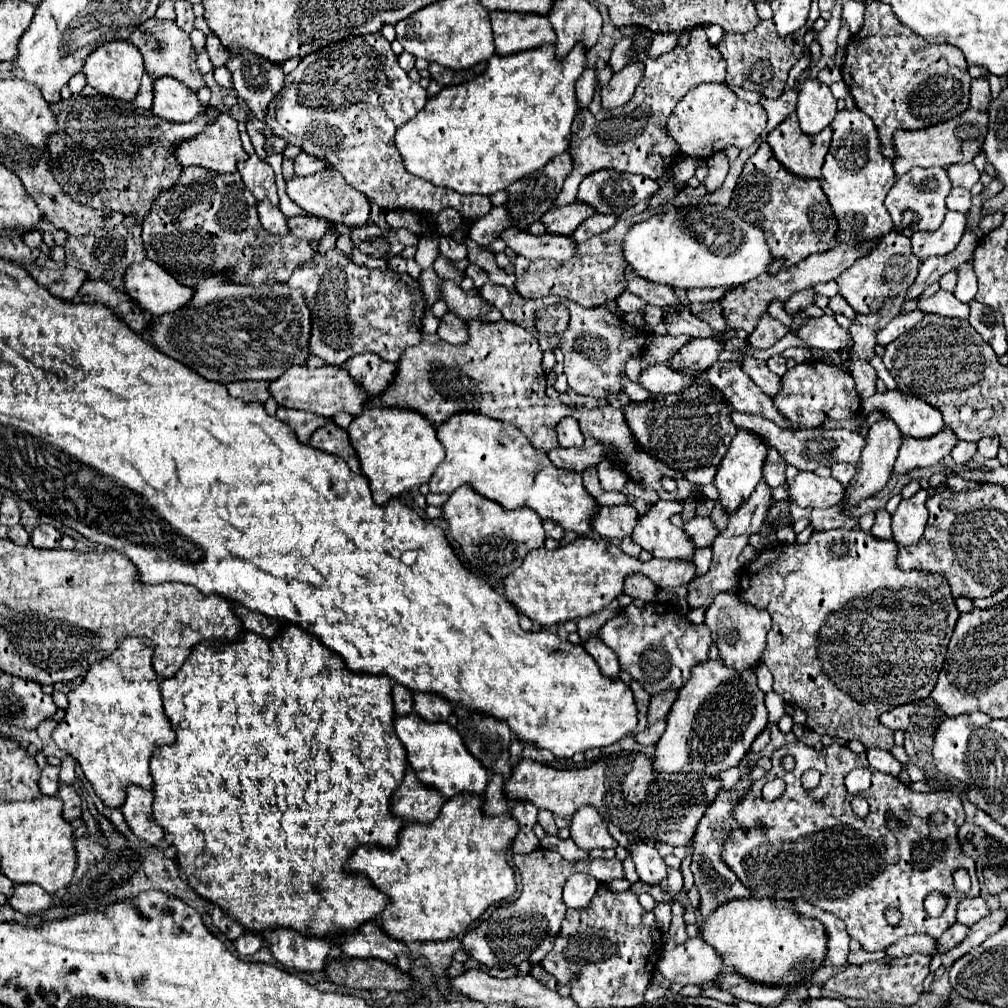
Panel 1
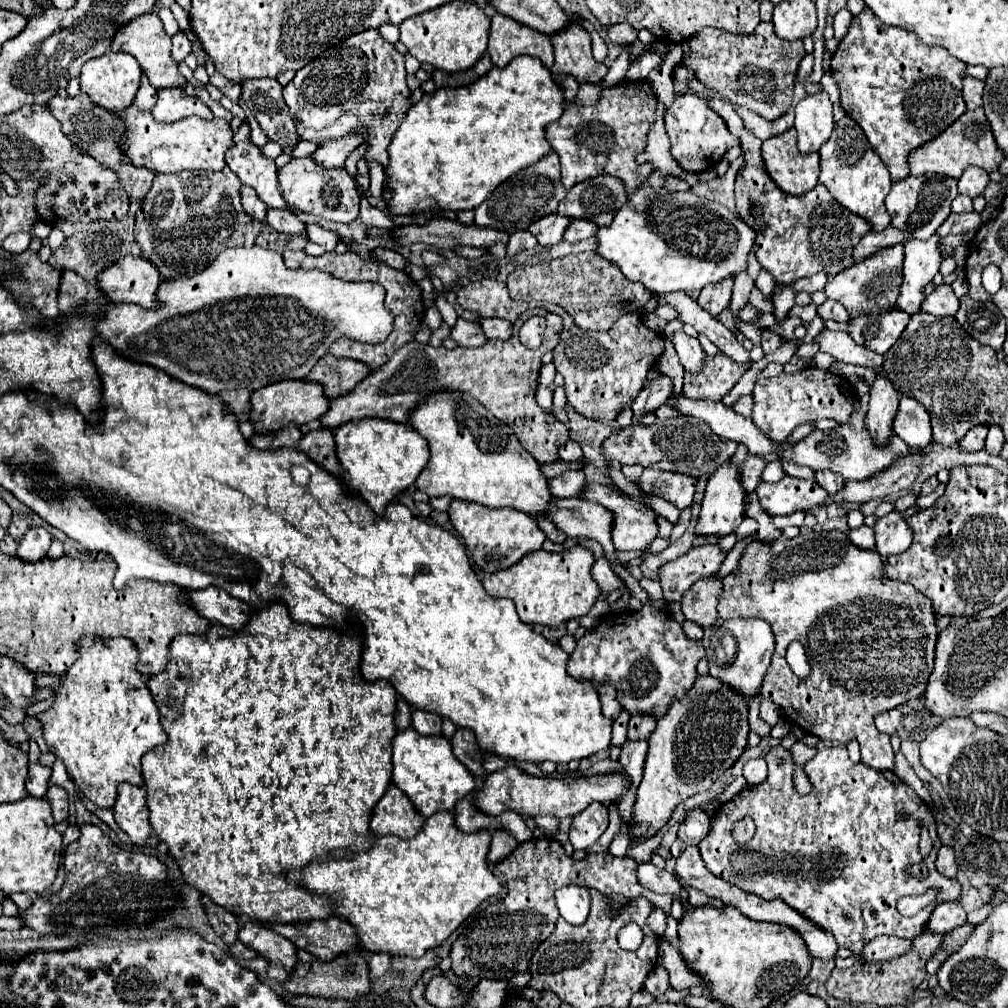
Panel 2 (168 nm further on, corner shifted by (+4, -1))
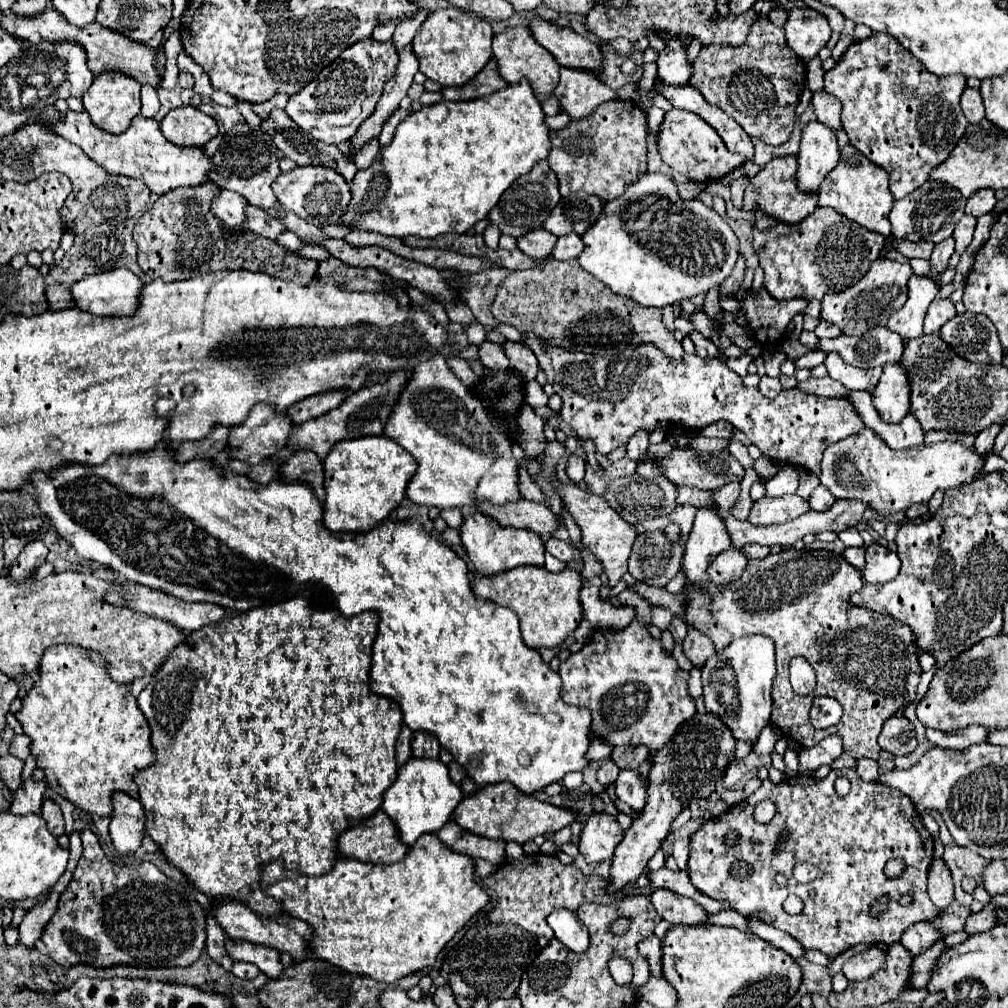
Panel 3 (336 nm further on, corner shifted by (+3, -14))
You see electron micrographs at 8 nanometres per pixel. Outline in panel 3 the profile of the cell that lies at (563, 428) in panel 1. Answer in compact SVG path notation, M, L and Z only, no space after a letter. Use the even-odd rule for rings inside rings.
M572 454L568 458L568 464L566 464L566 474L572 482L582 482L584 480L584 468L586 468L586 460L578 454Z

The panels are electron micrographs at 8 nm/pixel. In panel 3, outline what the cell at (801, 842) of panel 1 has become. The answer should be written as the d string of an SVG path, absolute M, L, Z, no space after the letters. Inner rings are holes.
M844 768L832 770L824 780L814 776L784 778L780 784L764 780L752 796L744 798L722 816L704 822L690 836L688 874L690 882L704 896L730 902L732 910L744 918L772 924L796 938L806 950L818 950L836 958L858 944L900 942L908 926L936 918L936 906L926 892L932 856L934 840L922 826L912 800L882 782L864 782L854 770ZM840 776L848 778L852 784L848 796L834 792L834 782ZM764 798L776 804L776 816L768 824L758 824L752 812ZM782 828L792 832L786 842L778 838ZM728 830L740 832L740 842L732 848L724 846ZM890 858L902 858L906 862L904 874L896 880L884 874L884 864ZM796 862L810 862L826 874L808 884L800 884L792 876ZM776 874L786 876L784 886L776 884ZM810 888L816 892L814 898L808 896ZM788 894L796 894L804 902L804 910L796 916L782 908ZM902 894L912 894L914 904L900 906L898 898ZM880 896L888 898L888 908L880 912L878 918L870 918L870 904Z

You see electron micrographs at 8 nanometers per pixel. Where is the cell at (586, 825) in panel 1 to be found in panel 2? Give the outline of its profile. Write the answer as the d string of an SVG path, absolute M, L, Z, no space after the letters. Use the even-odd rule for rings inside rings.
M591 803L585 811L573 817L569 829L569 841L575 849L591 849L609 825L607 809L601 803Z

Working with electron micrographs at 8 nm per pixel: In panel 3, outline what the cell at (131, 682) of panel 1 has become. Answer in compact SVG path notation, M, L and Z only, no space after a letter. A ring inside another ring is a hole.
M54 646L48 648L40 660L40 678L22 700L22 710L16 714L22 730L32 738L30 754L36 758L36 766L44 772L46 784L76 808L96 814L110 816L110 838L120 854L132 854L140 848L144 838L144 810L134 784L134 774L156 760L150 746L150 730L144 714L140 712L136 698L126 684L112 682L106 672L104 660L92 660L84 648L76 646Z

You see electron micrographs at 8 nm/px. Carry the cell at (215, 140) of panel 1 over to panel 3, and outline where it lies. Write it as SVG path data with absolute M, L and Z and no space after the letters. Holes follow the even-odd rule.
M68 110L56 122L44 122L44 126L50 128L54 134L66 138L68 142L80 146L94 162L98 162L110 174L122 174L134 180L142 180L156 194L166 194L180 186L198 186L212 168L212 160L204 154L202 148L180 148L168 142L160 132L158 122L144 116L136 116L132 120L132 126L120 136L108 134L94 126L88 118L88 112L78 114Z

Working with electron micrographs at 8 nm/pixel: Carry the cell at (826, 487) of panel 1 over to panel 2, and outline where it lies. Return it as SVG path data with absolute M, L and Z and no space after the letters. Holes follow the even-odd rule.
M783 477L777 483L761 483L757 489L759 503L769 515L791 515L795 511L809 511L817 505L823 505L827 501L827 491L817 485L815 481L805 481L805 479L795 479L795 477Z

